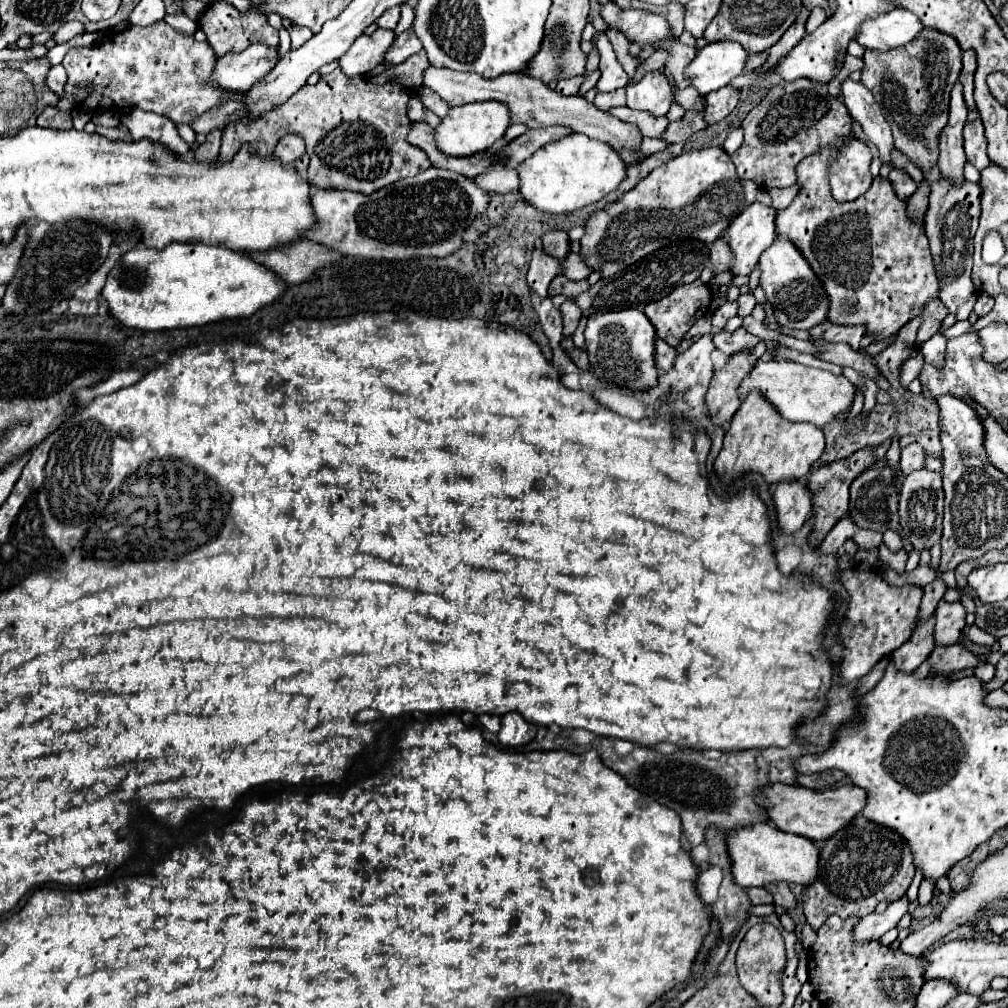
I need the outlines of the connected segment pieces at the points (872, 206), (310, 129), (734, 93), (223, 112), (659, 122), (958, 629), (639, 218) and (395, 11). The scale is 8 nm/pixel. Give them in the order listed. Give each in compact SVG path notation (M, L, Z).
M820 148L816 154L806 156L796 166L796 176L800 184L798 196L792 204L776 214L776 232L788 236L796 248L802 250L804 258L810 262L812 270L824 282L824 288L830 298L828 320L834 324L864 324L868 332L876 334L876 340L894 336L908 320L918 316L922 308L938 298L938 278L932 260L924 224L910 220L908 216L908 198L902 200L894 192L894 186L888 178L874 178L870 190L856 198L854 202L834 202L830 194L828 172L830 164L838 156L838 148Z
M336 68L320 76L316 86L302 86L278 108L262 112L254 120L238 120L238 124L224 128L218 162L228 162L244 142L252 146L252 152L272 156L276 142L284 134L296 132L306 140L306 154L310 156L308 180L312 186L372 194L400 178L430 168L426 152L406 140L412 124L408 118L408 102L410 92L402 84L386 82L378 86L366 76L348 78Z
M720 88L720 90L714 90L714 92L710 92L708 96L706 96L706 112L704 112L704 116L706 116L706 122L708 124L716 124L716 122L720 122L722 118L726 118L734 108L736 108L736 104L738 104L738 100L740 100L740 94L742 92L738 92L738 90L734 90L734 88Z
M228 102L220 108L212 108L194 120L192 130L198 134L208 134L212 130L220 130L222 124L226 124L226 116L232 116L234 112L238 112L238 108L242 108L242 102Z
M628 106L624 108L614 108L610 110L612 116L624 120L624 122L632 122L640 128L642 136L650 136L650 138L662 138L664 130L668 128L670 120L668 116L650 116L650 112L640 112L640 110L632 110Z
M940 600L936 608L936 628L934 628L936 644L948 646L960 642L964 626L966 626L966 608L960 602L950 604Z
M702 148L694 152L680 154L666 164L652 170L642 182L636 184L630 192L626 192L616 202L608 204L604 210L594 212L586 222L586 234L580 240L580 254L588 260L588 266L594 270L602 270L602 276L612 276L636 260L648 256L658 250L658 246L678 242L684 238L698 238L704 242L714 242L722 236L722 232L730 226L734 216L756 202L760 188L752 180L742 180L736 176L734 164L730 156L722 148Z
M394 6L394 8L388 8L388 10L376 20L376 24L378 24L380 28L396 28L398 20L400 20L400 6Z

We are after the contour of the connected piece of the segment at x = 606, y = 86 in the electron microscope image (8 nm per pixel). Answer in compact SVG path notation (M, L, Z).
M600 36L598 42L596 42L596 46L600 55L598 69L602 72L596 88L600 92L612 92L612 90L624 88L630 82L630 78L624 72L624 68L620 66L610 40L607 36Z

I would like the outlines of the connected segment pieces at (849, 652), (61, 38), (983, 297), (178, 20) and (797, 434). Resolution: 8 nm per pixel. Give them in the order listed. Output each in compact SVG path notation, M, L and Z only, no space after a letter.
M858 568L842 570L840 582L850 594L850 608L840 626L840 638L844 642L840 676L844 684L850 684L852 680L860 680L862 676L866 676L884 656L892 654L910 638L916 626L924 590L914 584L904 584L900 588L890 586L886 580L880 578L878 572Z
M70 21L61 26L58 31L55 32L53 39L57 44L64 43L84 31L84 25L81 22Z
M984 293L980 294L974 306L976 315L982 317L988 314L992 308L994 308L994 298L990 298L990 296Z
M184 13L166 14L164 21L185 35L193 35L198 29L198 24L190 20Z
M752 390L732 418L730 430L724 436L724 446L714 462L714 470L724 482L730 482L742 472L760 472L768 484L776 484L806 476L822 452L824 434L818 426L788 422L758 390Z

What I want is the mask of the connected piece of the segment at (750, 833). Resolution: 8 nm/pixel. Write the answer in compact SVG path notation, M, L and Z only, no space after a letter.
M754 824L736 828L726 836L728 854L732 860L732 876L736 884L766 886L774 882L788 882L808 886L818 876L818 846L804 836L794 836L774 828L772 824Z

